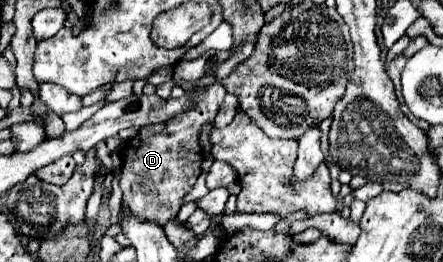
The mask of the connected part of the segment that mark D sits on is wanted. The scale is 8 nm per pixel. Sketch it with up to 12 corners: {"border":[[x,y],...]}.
{"border":[[222,84],[120,148],[122,202],[162,226],[202,172]]}

